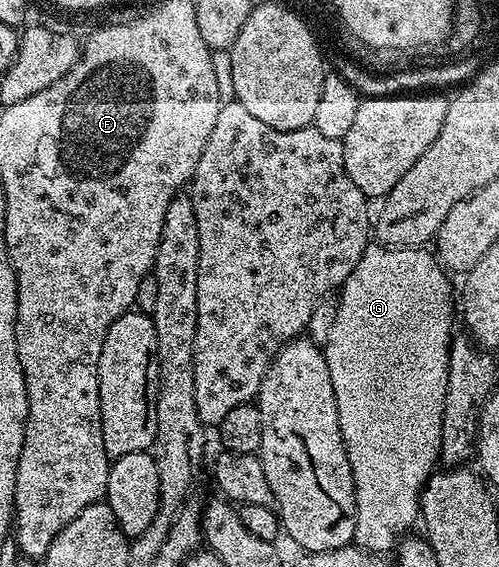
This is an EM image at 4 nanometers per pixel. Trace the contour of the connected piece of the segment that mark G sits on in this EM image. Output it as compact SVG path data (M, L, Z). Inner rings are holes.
M381 243L367 244L360 263L348 275L342 285L338 297L336 323L332 323L332 332L328 335L328 343L324 347L328 371L332 375L332 391L336 395L336 411L340 419L340 435L344 439L344 447L348 455L348 463L354 480L354 498L358 514L354 528L354 541L367 551L393 550L406 529L420 517L420 498L426 488L426 480L435 472L442 451L442 416L444 415L444 395L448 387L448 359L450 358L450 343L454 321L456 325L456 297L450 294L450 281L447 270L440 264L433 252L425 253L422 247L413 249L391 249Z

